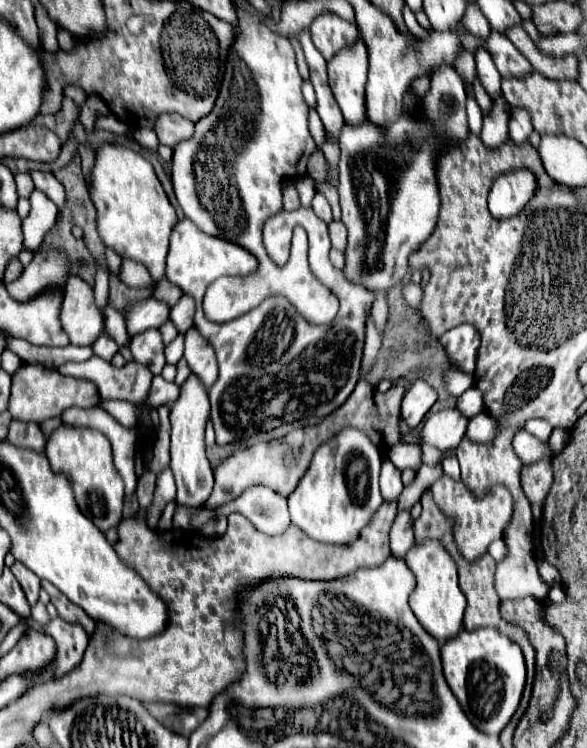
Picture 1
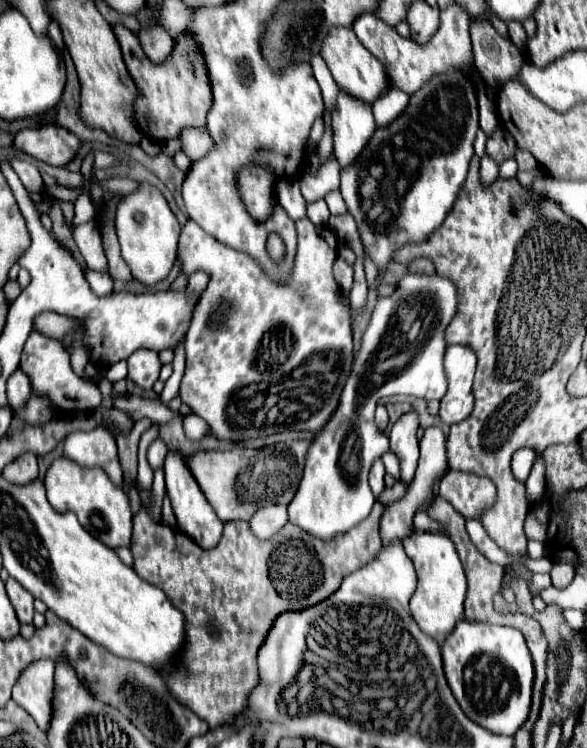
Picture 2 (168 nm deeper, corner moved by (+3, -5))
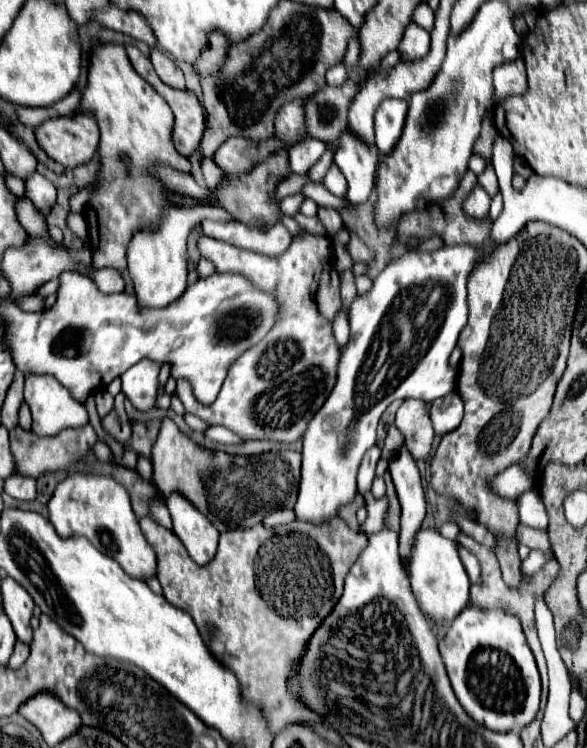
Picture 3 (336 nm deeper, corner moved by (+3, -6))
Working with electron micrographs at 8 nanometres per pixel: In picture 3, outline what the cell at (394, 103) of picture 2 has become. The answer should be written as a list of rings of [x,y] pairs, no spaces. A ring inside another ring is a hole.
[[[385,98],[375,112],[375,144],[381,154],[387,154],[401,136],[407,114],[407,100]]]

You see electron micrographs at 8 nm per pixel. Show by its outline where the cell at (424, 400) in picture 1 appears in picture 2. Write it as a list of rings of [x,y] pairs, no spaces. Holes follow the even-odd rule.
[[[409,411],[403,415],[391,429],[389,433],[389,443],[391,443],[391,453],[399,457],[399,467],[401,467],[401,481],[409,485],[413,481],[415,469],[417,469],[417,459],[419,459],[419,443],[417,443],[417,415]]]

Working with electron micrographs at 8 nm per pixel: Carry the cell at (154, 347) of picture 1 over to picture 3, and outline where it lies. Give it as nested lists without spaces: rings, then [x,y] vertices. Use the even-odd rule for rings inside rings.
[[[141,360],[137,366],[131,366],[123,376],[123,392],[139,410],[149,410],[155,406],[155,394],[159,386],[159,366],[157,362]]]

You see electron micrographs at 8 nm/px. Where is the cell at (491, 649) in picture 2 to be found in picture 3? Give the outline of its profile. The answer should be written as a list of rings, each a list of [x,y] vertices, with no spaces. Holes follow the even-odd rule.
[[[467,606],[439,640],[439,652],[457,700],[475,722],[497,732],[519,732],[533,722],[539,710],[541,678],[519,618],[503,610]]]

